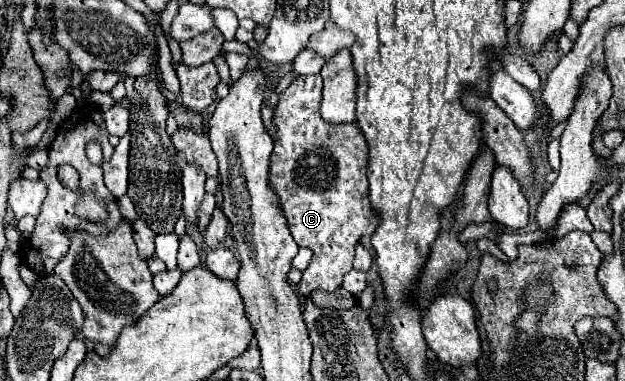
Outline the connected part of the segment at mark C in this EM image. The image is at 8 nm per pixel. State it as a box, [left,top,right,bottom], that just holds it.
[269,76,379,296]

